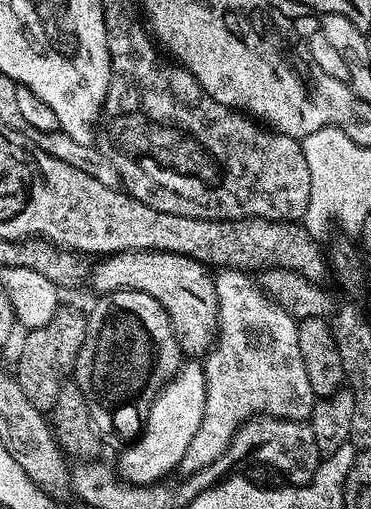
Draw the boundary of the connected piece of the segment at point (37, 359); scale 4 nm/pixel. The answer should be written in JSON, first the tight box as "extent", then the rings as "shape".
{"extent":[16,306,86,413],"shape":[[[63,306],[46,325],[40,329],[26,331],[26,340],[22,343],[22,352],[18,355],[18,372],[16,378],[20,389],[24,389],[24,397],[36,405],[43,413],[53,412],[56,396],[60,394],[60,385],[64,385],[74,374],[76,357],[80,353],[80,345],[84,345],[86,336],[86,315],[74,307]]]}

